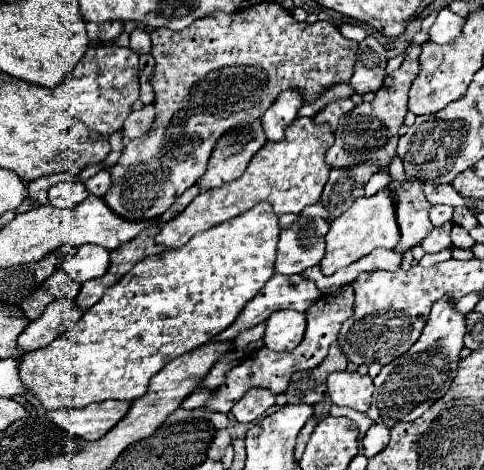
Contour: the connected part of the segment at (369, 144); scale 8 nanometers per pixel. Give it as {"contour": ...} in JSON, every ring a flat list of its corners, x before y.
{"contour":[[411,44,405,50,403,64,399,66,399,70,395,70,385,78,381,90,377,90,375,94,375,100,369,104,361,102,351,112,343,114,335,130,335,144,327,152,329,166,345,168,345,166,355,166,359,162,373,162,385,168,391,162,399,142,397,130,403,126,403,118,407,114,407,92,411,88,411,82,419,74,419,54,421,54,421,44]]}

